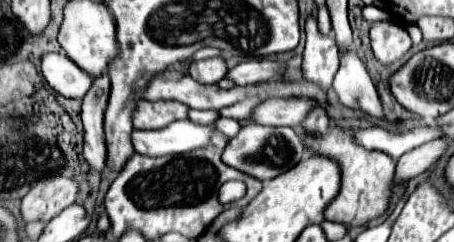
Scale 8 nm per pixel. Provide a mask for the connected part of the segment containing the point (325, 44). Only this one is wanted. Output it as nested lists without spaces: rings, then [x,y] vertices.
[[[307,16],[307,48],[303,52],[303,80],[313,80],[321,88],[331,88],[333,76],[339,68],[339,50],[333,36],[321,36],[317,20]]]

